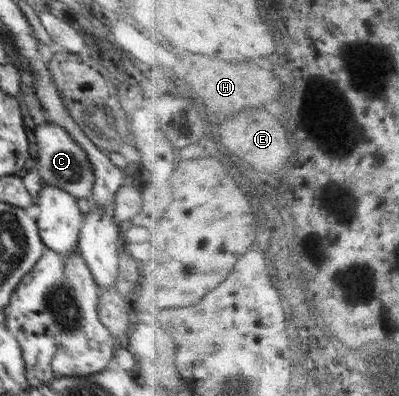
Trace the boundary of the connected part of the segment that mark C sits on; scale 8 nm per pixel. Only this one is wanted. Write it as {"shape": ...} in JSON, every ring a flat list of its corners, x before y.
{"shape":[[48,123,38,126,35,128,35,135,39,147,37,168,44,181,43,184,56,185,74,198,82,202,88,201,95,180,88,153,82,150,77,142,74,142,72,135,69,135,65,128,59,127,57,124]]}

